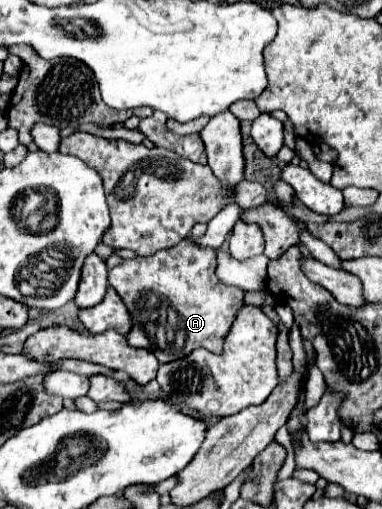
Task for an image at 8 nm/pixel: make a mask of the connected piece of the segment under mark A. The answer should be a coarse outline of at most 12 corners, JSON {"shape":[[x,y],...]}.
{"shape":[[185,238],[109,270],[161,364],[221,354],[245,292]]}

